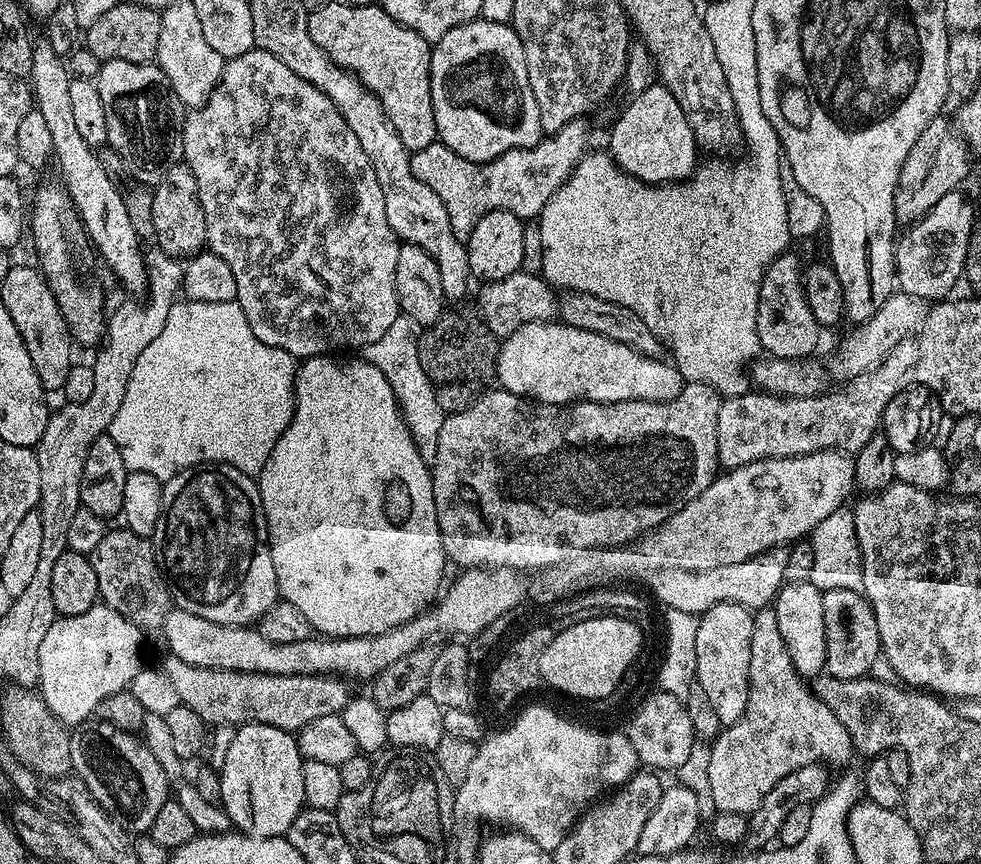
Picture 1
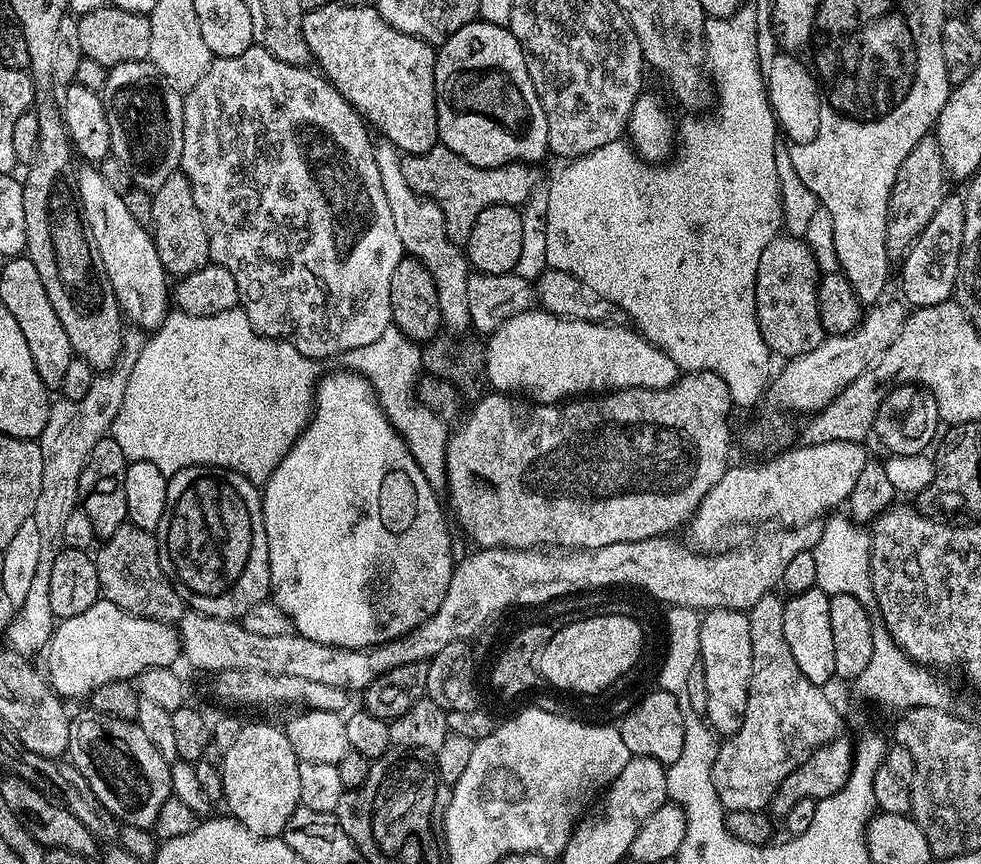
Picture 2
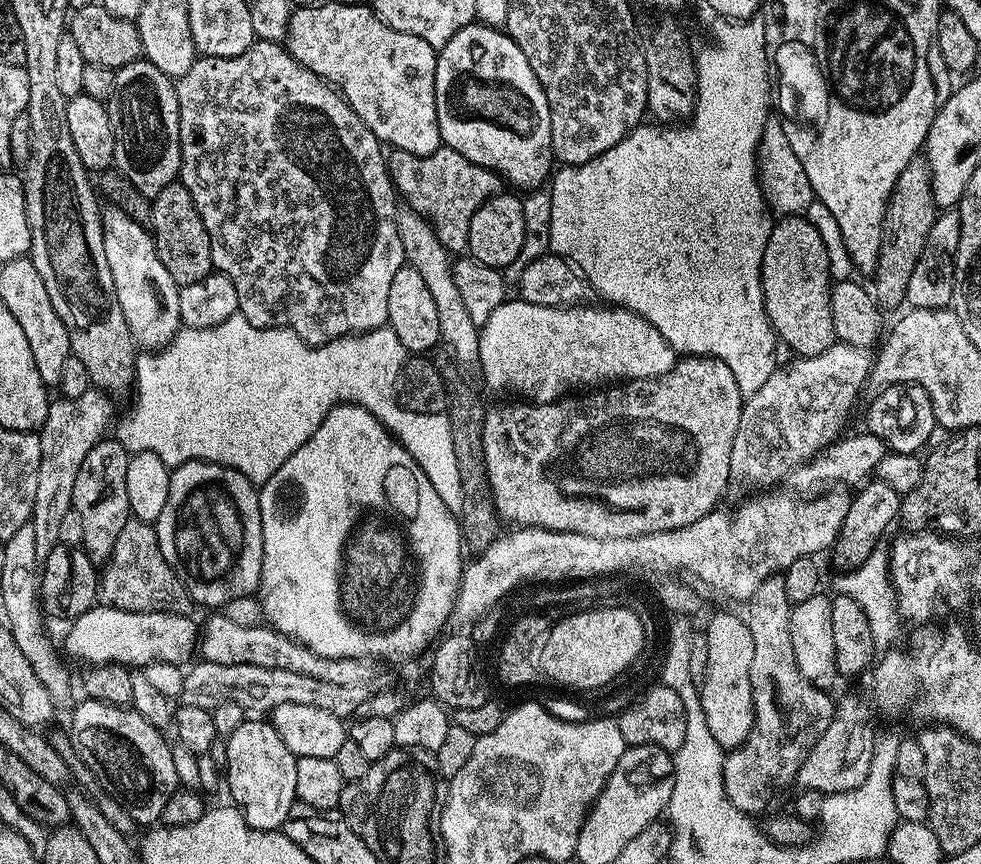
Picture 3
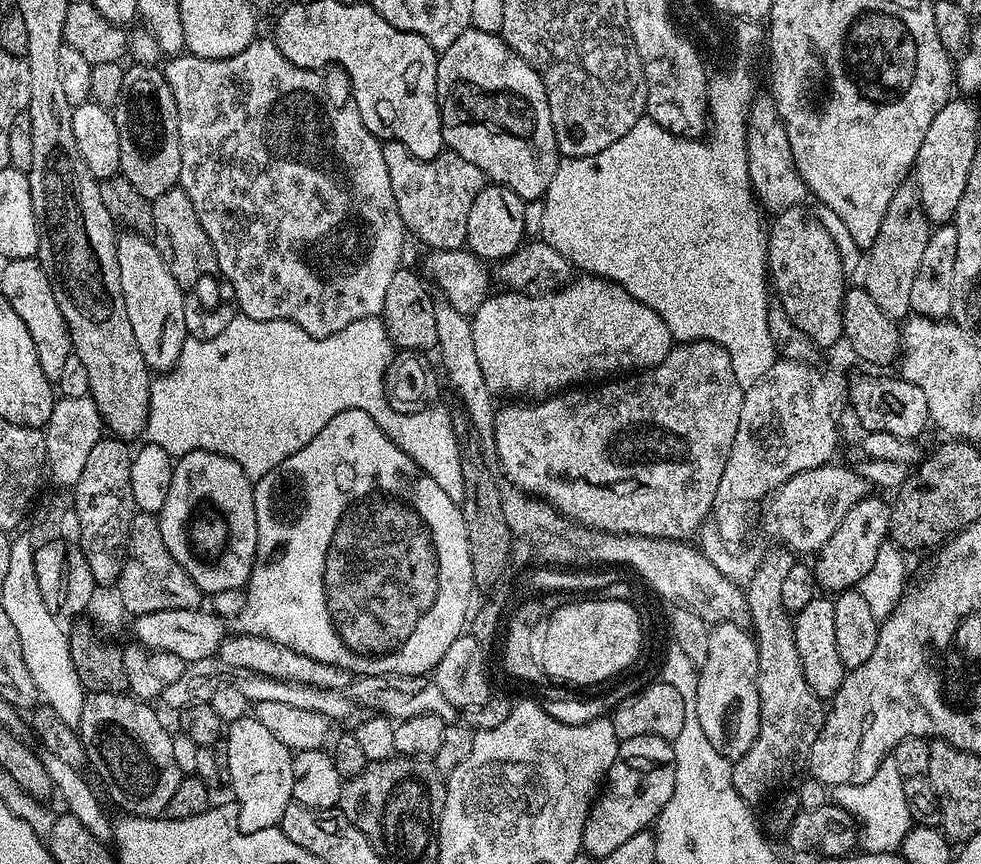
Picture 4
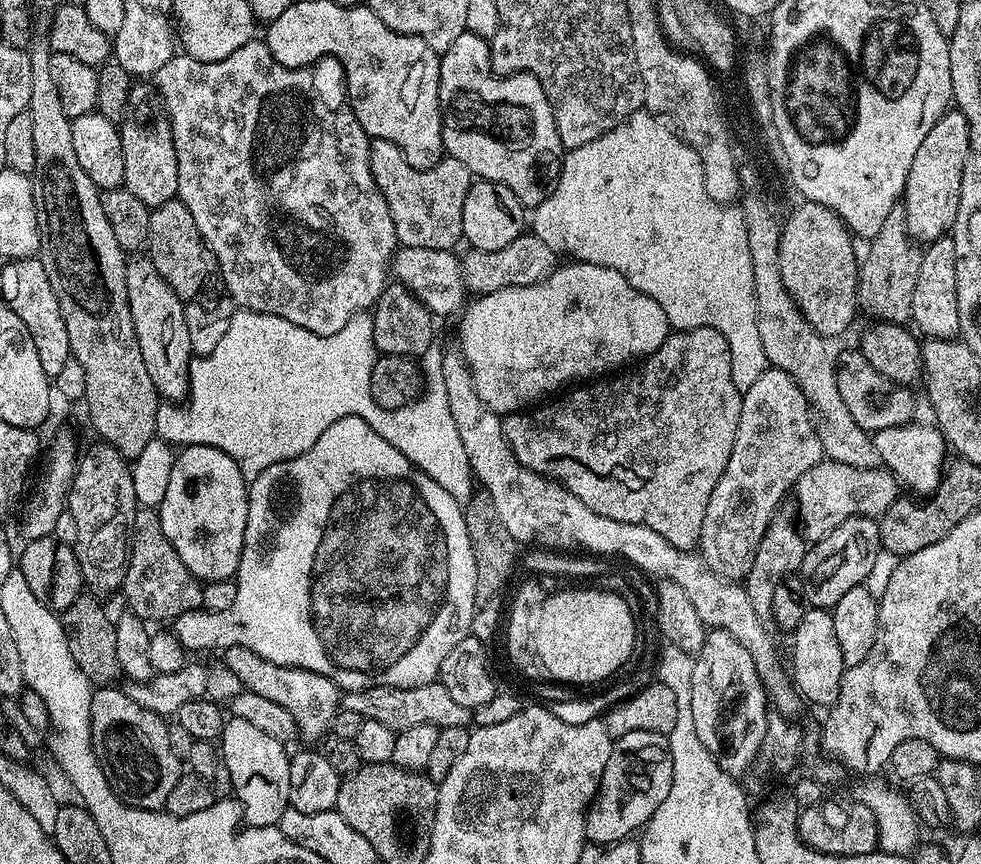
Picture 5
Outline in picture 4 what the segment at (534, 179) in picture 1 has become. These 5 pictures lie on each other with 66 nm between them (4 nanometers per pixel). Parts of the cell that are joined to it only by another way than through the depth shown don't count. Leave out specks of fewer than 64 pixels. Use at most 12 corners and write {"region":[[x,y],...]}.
{"region":[[385,140],[405,229],[428,250],[465,247],[482,170],[451,150],[419,160]]}

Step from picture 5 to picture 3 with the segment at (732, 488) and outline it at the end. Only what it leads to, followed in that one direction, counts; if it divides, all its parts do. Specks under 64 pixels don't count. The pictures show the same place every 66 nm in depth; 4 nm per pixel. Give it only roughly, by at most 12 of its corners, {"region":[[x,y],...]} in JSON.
{"region":[[869,349],[792,358],[747,397],[735,483],[772,484],[835,444]]}

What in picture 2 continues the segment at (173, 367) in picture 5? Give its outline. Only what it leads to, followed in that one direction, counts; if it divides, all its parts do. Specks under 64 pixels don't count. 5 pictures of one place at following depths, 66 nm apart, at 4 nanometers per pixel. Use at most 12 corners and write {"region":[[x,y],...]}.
{"region":[[99,167],[76,193],[121,313],[141,330],[170,311],[170,277]]}

